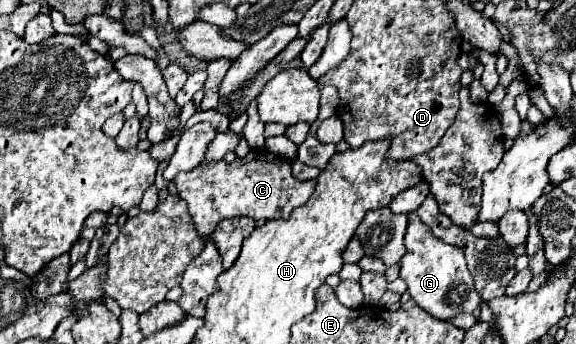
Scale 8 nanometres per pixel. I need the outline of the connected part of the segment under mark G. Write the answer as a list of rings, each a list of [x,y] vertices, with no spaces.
[[[415,213],[409,215],[405,247],[407,253],[401,257],[401,279],[407,283],[411,299],[421,309],[431,313],[439,321],[451,321],[463,313],[473,313],[481,305],[481,297],[473,287],[471,273],[467,271],[463,249],[437,239]]]

